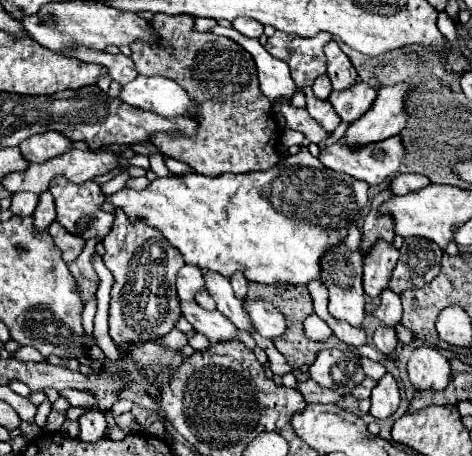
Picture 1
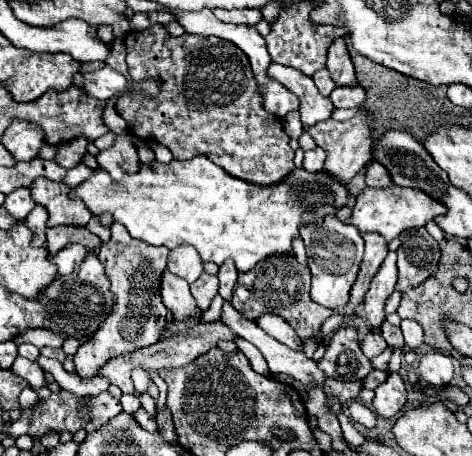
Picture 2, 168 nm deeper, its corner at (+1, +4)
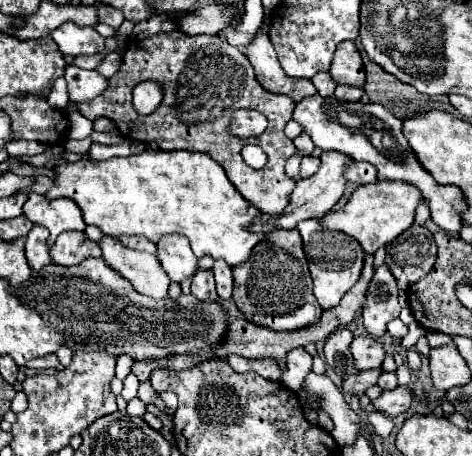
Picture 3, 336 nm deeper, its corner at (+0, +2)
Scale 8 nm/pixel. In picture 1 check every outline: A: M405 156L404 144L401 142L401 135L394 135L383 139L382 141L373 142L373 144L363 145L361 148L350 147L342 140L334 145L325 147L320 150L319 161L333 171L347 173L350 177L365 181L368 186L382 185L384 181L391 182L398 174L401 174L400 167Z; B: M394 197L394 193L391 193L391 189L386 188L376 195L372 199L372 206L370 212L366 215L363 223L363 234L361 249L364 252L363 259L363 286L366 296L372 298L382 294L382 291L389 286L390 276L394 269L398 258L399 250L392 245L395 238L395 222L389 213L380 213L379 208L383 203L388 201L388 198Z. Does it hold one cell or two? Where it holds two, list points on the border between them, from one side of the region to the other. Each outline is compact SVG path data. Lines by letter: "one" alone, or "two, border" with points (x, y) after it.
A: one
B: two, border (391, 244), (385, 240), (377, 239), (373, 246), (364, 253)

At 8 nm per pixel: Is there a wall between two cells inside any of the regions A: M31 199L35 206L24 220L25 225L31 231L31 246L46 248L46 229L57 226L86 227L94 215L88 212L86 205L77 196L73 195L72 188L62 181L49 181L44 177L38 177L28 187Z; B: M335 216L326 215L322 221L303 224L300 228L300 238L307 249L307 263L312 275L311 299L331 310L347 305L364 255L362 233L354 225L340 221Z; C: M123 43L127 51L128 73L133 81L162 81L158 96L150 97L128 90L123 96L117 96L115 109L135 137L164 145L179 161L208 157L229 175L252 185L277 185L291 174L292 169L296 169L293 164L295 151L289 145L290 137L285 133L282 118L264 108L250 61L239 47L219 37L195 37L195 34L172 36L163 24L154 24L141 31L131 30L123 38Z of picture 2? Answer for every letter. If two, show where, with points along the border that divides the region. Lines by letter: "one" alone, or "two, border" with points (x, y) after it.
A: two, border (36, 206), (39, 205), (46, 211), (46, 225), (48, 227)
B: one
C: one

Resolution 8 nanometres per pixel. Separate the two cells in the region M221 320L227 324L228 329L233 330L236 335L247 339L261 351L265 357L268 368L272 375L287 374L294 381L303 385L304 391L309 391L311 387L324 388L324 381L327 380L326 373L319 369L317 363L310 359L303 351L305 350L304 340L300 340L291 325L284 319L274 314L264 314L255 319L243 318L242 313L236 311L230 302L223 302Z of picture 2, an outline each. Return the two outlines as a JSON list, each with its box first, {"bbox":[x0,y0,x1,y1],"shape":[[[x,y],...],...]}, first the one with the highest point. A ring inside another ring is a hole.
[{"bbox":[221,302,327,392],"shape":[[[223,302],[222,309],[221,320],[223,320],[223,323],[227,324],[228,329],[233,330],[236,335],[247,339],[249,343],[253,343],[253,345],[261,351],[260,353],[265,357],[272,375],[287,374],[293,378],[294,381],[303,385],[304,391],[306,392],[314,386],[324,388],[324,381],[327,380],[326,373],[321,371],[317,363],[315,363],[313,359],[310,359],[303,351],[291,349],[287,347],[287,345],[283,345],[283,343],[279,343],[279,341],[270,337],[269,334],[257,326],[255,319],[243,318],[242,313],[236,311],[235,308],[230,305],[230,302]]]},{"bbox":[255,314,304,351],"shape":[[[264,314],[261,317],[255,318],[257,326],[263,329],[270,337],[287,345],[287,347],[304,351],[304,340],[300,340],[299,335],[295,333],[291,325],[287,324],[284,319],[274,314]]]}]

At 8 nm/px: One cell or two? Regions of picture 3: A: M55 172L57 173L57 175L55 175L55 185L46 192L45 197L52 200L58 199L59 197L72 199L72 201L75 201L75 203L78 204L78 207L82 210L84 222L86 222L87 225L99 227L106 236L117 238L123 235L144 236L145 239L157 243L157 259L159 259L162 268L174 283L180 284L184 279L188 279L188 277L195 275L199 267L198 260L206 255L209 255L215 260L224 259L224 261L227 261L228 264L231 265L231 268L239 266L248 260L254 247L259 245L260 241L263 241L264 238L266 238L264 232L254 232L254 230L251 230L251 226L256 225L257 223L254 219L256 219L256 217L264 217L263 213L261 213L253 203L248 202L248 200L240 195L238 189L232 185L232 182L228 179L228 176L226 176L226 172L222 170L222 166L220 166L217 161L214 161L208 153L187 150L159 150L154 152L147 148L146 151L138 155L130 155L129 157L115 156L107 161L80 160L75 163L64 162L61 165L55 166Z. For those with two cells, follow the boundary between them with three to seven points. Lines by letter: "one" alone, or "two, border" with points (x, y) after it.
A: two, border (158, 243), (167, 234), (182, 234), (188, 240), (193, 254), (198, 259)

